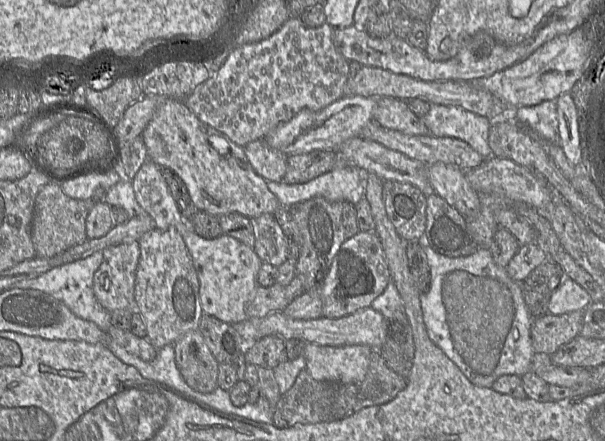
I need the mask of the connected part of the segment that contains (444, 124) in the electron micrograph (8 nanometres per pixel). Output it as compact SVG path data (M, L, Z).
M430 104L429 112L421 118L429 130L429 135L434 137L451 137L468 144L484 159L493 157L488 143L490 121L482 116L466 111L460 107Z

